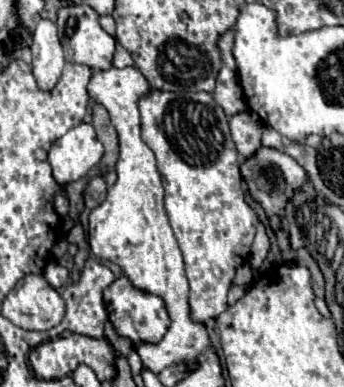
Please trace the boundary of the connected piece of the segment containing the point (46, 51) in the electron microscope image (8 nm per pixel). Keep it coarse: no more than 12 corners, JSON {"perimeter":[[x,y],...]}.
{"perimeter":[[54,20],[32,30],[32,70],[50,90],[64,68]]}

